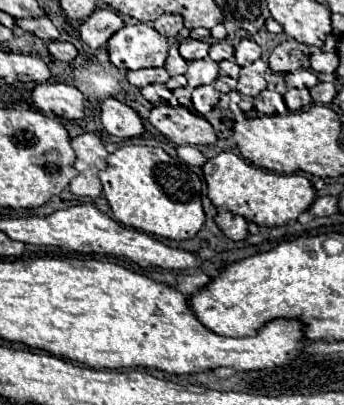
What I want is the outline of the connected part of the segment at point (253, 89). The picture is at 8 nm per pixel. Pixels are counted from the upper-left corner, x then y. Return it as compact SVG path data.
M259 59L251 64L251 66L243 66L239 72L239 80L237 80L237 90L245 96L257 96L263 88L265 88L265 73L268 70L268 64Z

